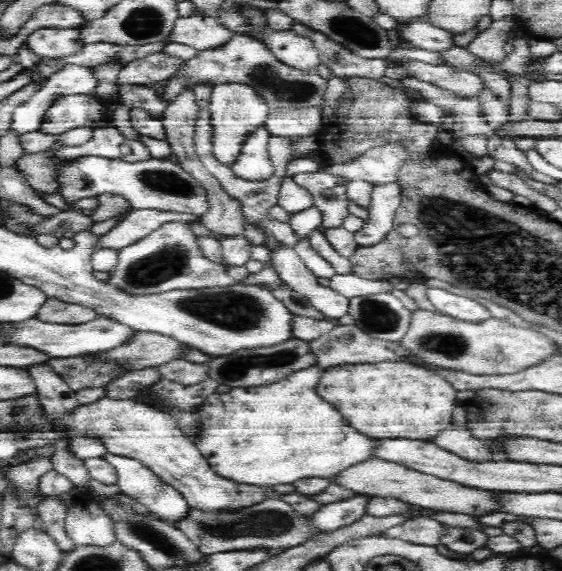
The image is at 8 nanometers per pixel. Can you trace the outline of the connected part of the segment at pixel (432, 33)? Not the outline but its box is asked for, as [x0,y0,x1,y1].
[399,19,456,53]

